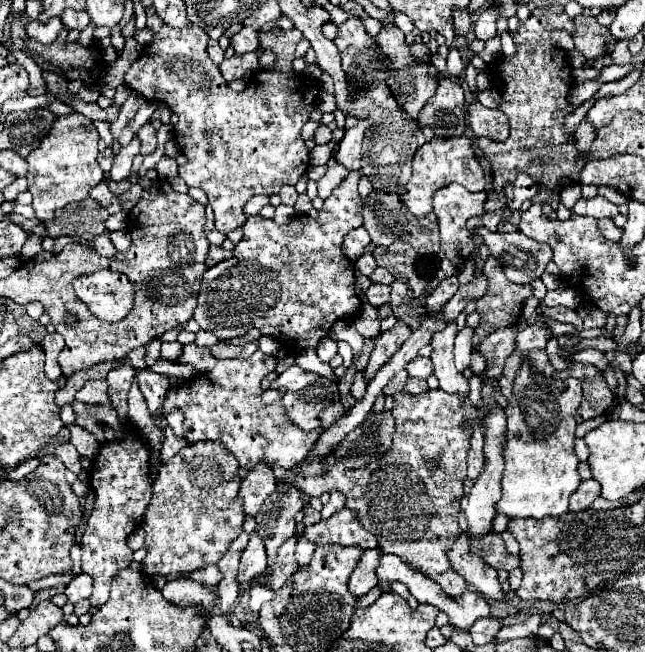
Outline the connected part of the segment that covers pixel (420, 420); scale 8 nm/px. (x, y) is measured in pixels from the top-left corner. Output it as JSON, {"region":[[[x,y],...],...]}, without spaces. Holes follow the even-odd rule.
{"region":[[[429,389],[421,395],[409,395],[405,391],[393,395],[393,421],[395,421],[395,431],[393,431],[393,443],[387,453],[377,457],[375,461],[359,467],[359,469],[347,469],[343,463],[335,463],[333,467],[323,467],[323,459],[327,455],[319,455],[313,459],[307,458],[301,461],[287,472],[283,482],[295,482],[309,495],[309,497],[321,497],[323,493],[331,491],[341,491],[347,497],[347,507],[351,507],[363,527],[373,533],[379,541],[379,549],[383,553],[393,553],[399,555],[409,567],[421,571],[429,579],[441,585],[441,589],[457,599],[461,593],[467,589],[467,583],[461,575],[457,575],[447,559],[447,549],[451,549],[451,543],[457,541],[459,535],[459,523],[457,523],[457,513],[459,513],[459,501],[463,497],[463,481],[467,479],[467,451],[469,451],[469,437],[473,423],[477,419],[477,407],[469,405],[469,399],[459,401],[457,395],[445,393],[441,389]],[[463,419],[469,421],[469,425],[463,429],[461,423]],[[427,461],[435,461],[437,469],[427,471]]]}

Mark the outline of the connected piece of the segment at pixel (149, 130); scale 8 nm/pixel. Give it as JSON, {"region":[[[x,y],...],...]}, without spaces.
{"region":[[[145,123],[139,131],[139,141],[141,141],[141,155],[149,155],[155,151],[157,147],[157,139],[155,139],[155,129],[151,127],[151,123]]]}

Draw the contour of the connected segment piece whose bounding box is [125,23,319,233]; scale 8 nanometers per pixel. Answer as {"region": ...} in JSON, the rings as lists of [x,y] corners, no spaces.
{"region":[[[163,23],[163,27],[153,35],[153,41],[141,49],[139,59],[133,61],[125,73],[125,83],[131,89],[143,97],[155,97],[179,115],[179,123],[175,125],[175,141],[189,159],[187,165],[179,167],[179,177],[189,187],[199,187],[207,193],[209,205],[215,213],[215,227],[221,233],[231,233],[233,229],[243,227],[243,207],[249,197],[279,193],[283,185],[295,185],[309,167],[309,149],[301,137],[301,127],[309,121],[309,115],[315,107],[319,83],[305,75],[293,73],[291,61],[295,59],[295,47],[303,35],[297,29],[281,33],[259,31],[259,39],[263,49],[271,49],[275,53],[275,69],[255,73],[245,91],[233,91],[227,85],[219,67],[209,59],[205,51],[209,35],[199,25],[173,29]]]}

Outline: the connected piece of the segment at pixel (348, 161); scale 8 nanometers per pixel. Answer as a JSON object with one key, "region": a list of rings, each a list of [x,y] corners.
{"region":[[[369,119],[359,121],[355,127],[347,129],[343,141],[339,143],[339,149],[335,153],[335,161],[341,163],[343,167],[347,167],[349,171],[361,169],[361,159],[363,159],[361,143],[363,143],[363,137],[365,137],[365,131],[369,125],[371,125]]]}

